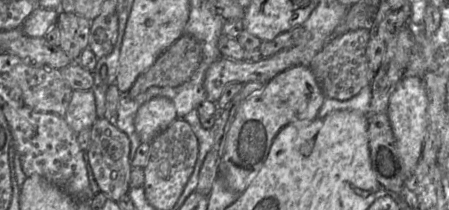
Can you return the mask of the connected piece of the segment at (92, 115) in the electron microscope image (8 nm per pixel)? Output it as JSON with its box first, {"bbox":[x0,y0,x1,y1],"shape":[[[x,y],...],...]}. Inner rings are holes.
{"bbox":[64,89,98,134],"shape":[[[92,89],[73,91],[64,118],[70,128],[77,134],[92,127],[98,118]]]}

